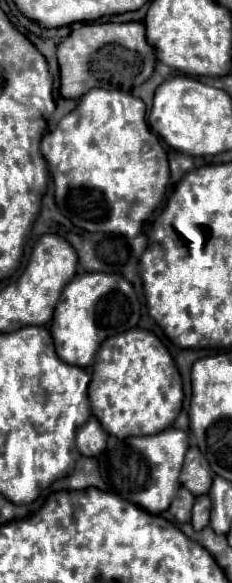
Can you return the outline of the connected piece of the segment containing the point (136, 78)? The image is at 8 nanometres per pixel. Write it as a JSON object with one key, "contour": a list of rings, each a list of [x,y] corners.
{"contour":[[[142,22],[82,24],[58,44],[56,56],[60,64],[60,94],[64,98],[82,98],[90,88],[98,86],[130,92],[152,76],[156,64],[156,54],[146,42]]]}

